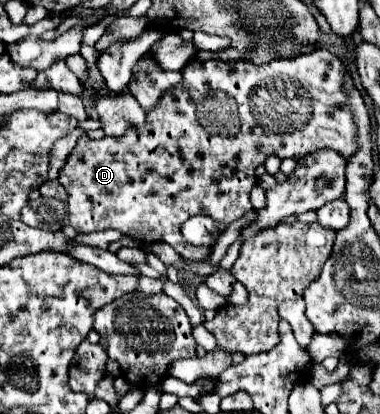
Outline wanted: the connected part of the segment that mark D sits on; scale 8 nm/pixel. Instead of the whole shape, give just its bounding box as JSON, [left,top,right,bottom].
[59,49,357,261]

